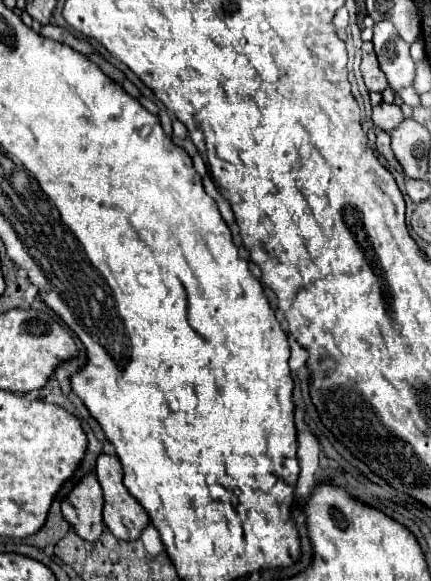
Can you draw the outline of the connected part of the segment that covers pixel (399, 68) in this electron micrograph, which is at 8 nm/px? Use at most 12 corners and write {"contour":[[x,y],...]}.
{"contour":[[379,21],[372,43],[397,91],[413,85],[415,63],[393,23]]}

